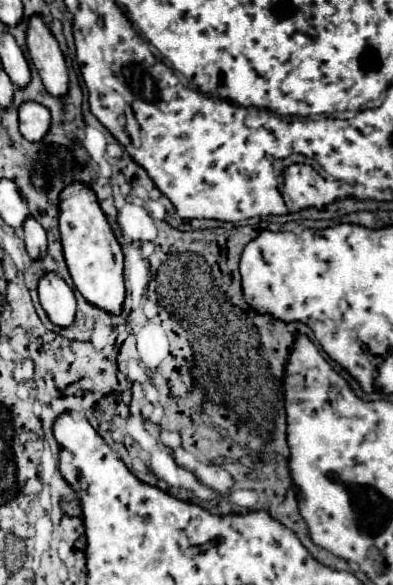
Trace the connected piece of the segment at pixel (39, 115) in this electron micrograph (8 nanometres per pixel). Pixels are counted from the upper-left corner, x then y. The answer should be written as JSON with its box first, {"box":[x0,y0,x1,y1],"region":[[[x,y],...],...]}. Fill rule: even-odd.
{"box":[19,102,51,142],"region":[[[25,102],[19,110],[19,130],[29,142],[39,142],[45,138],[51,126],[51,114],[45,106],[37,102]]]}

